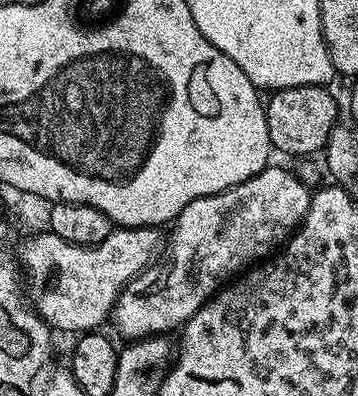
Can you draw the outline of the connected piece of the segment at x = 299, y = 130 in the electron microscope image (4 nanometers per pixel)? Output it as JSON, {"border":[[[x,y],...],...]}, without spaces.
{"border":[[[294,86],[274,91],[266,99],[265,109],[269,124],[269,140],[276,151],[283,154],[315,156],[326,147],[331,130],[340,121],[341,106],[335,103],[327,86]]]}

